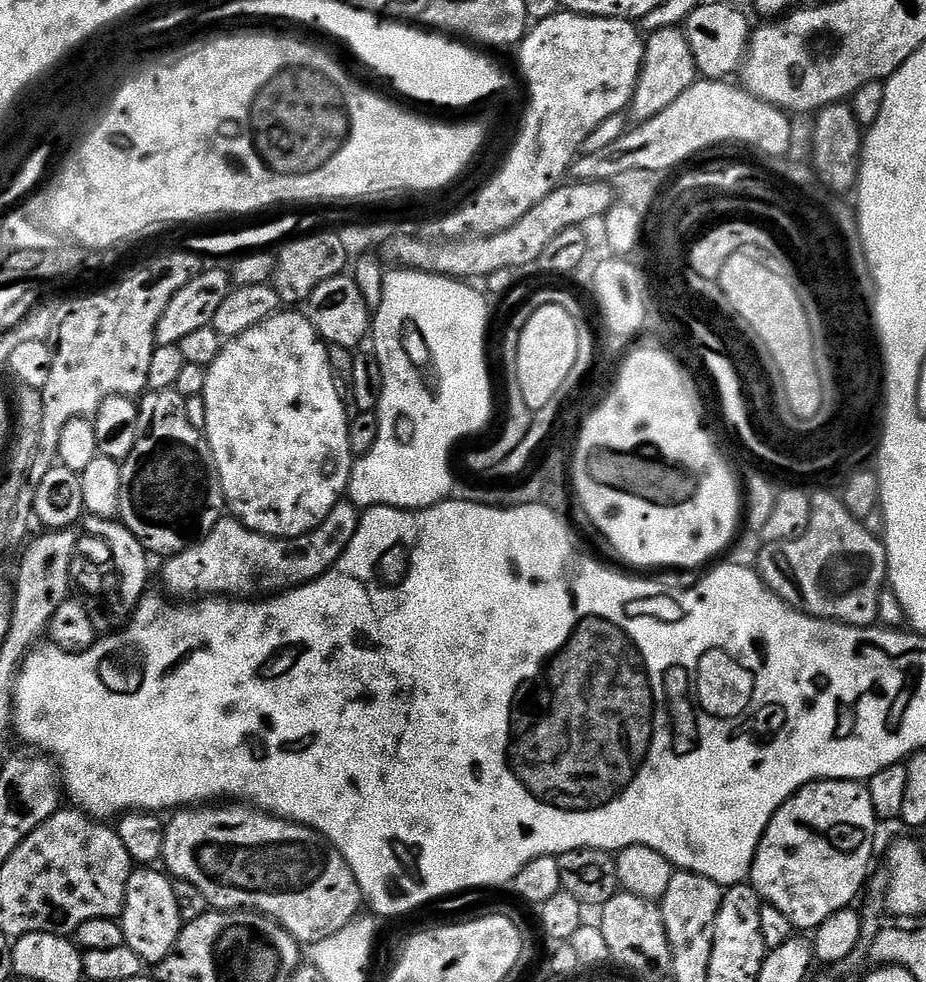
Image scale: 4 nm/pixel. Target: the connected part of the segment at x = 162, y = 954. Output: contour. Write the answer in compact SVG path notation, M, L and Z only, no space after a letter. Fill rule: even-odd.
M137 867L133 871L126 886L124 911L118 917L126 946L148 966L162 963L172 953L186 923L180 912L180 899L173 877L167 871L159 870Z

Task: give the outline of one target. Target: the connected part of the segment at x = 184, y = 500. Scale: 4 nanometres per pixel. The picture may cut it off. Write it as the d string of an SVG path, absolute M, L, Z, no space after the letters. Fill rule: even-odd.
M175 390L149 391L139 401L138 442L120 469L123 486L119 519L125 528L130 529L144 543L149 553L156 555L157 552L160 558L190 550L190 546L209 536L226 512L224 491L208 437L197 425L195 428L188 421L188 408L184 404L187 404L185 397Z

